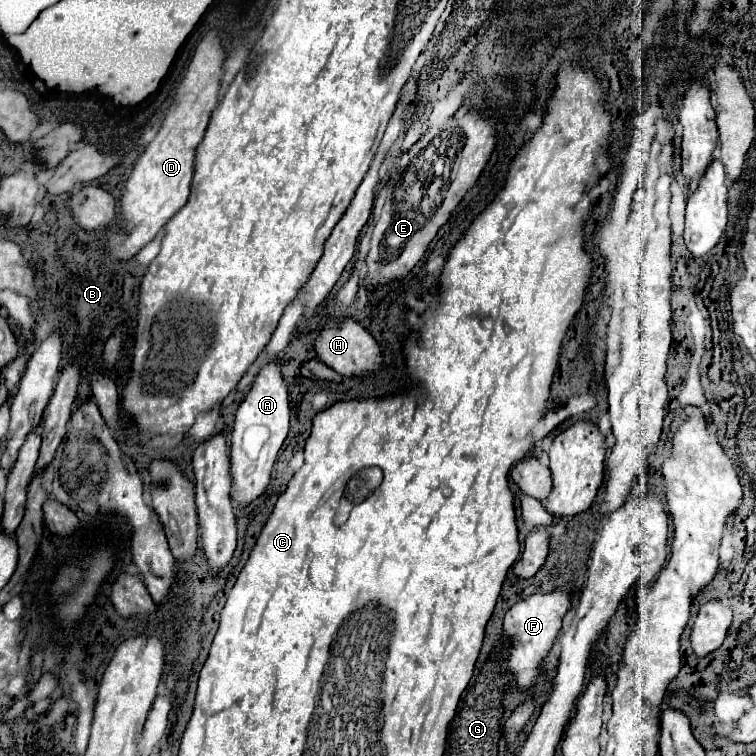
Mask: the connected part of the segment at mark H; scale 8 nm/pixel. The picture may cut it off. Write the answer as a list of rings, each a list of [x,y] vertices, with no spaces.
[[[352,316],[342,318],[342,320],[328,318],[326,326],[320,330],[320,334],[314,340],[314,352],[326,366],[330,366],[332,370],[336,370],[342,376],[360,376],[360,374],[372,372],[380,366],[380,348],[376,344],[376,340]]]

